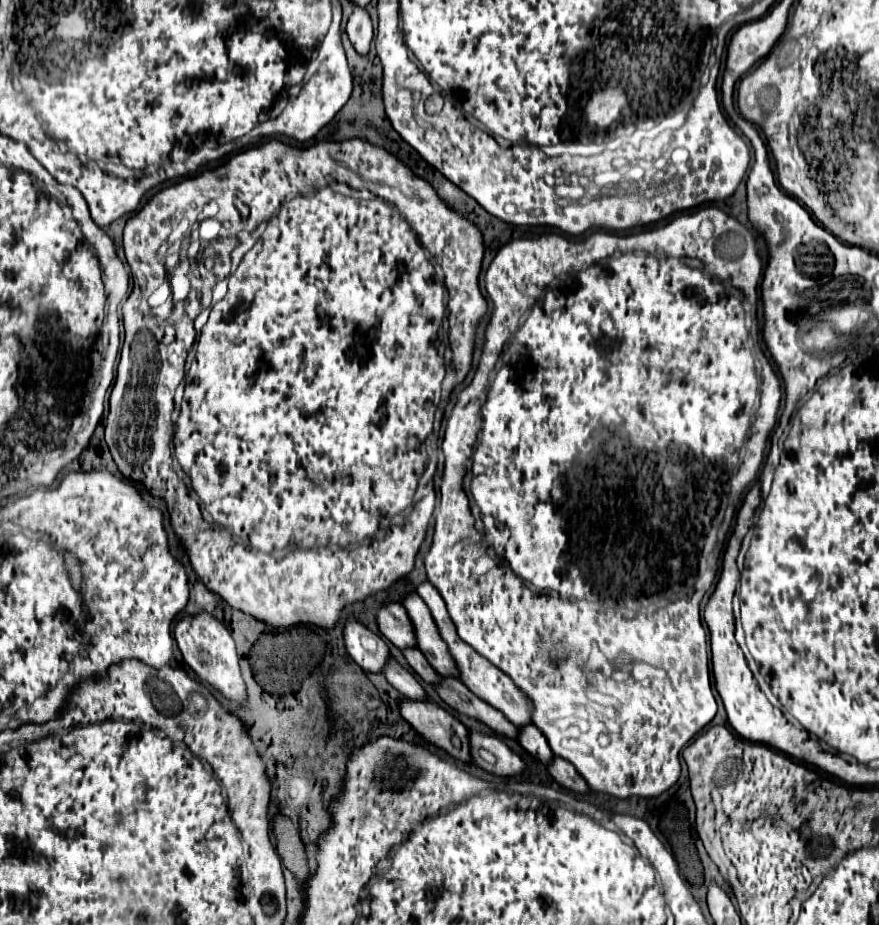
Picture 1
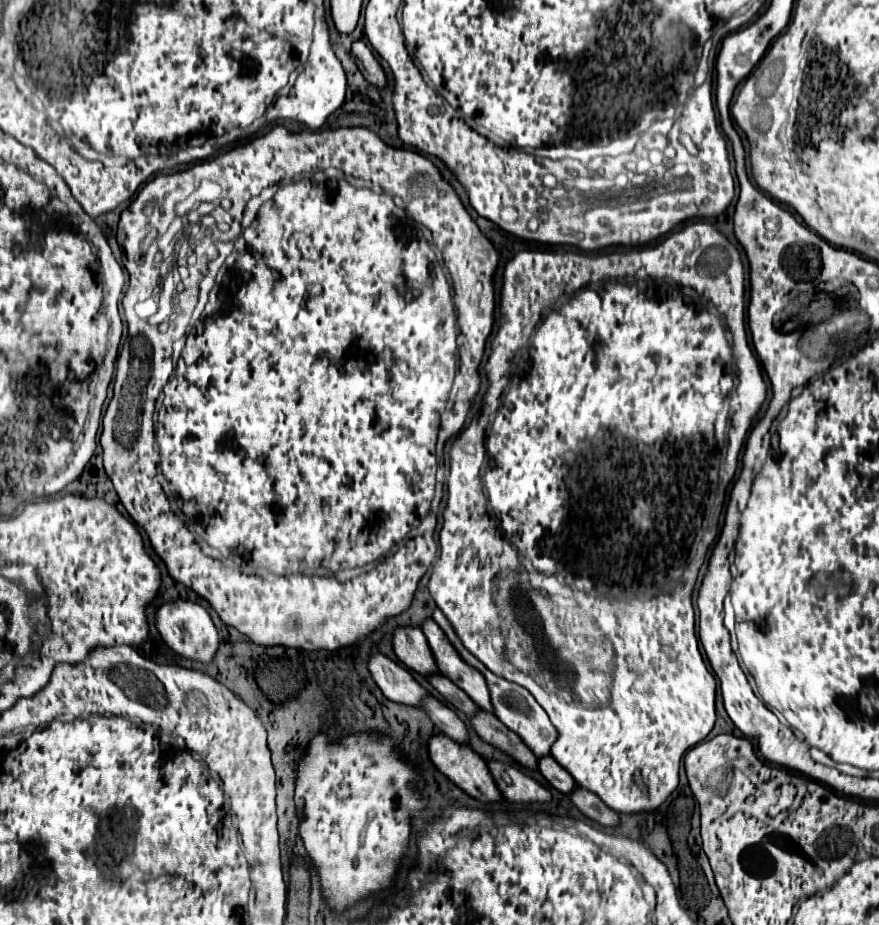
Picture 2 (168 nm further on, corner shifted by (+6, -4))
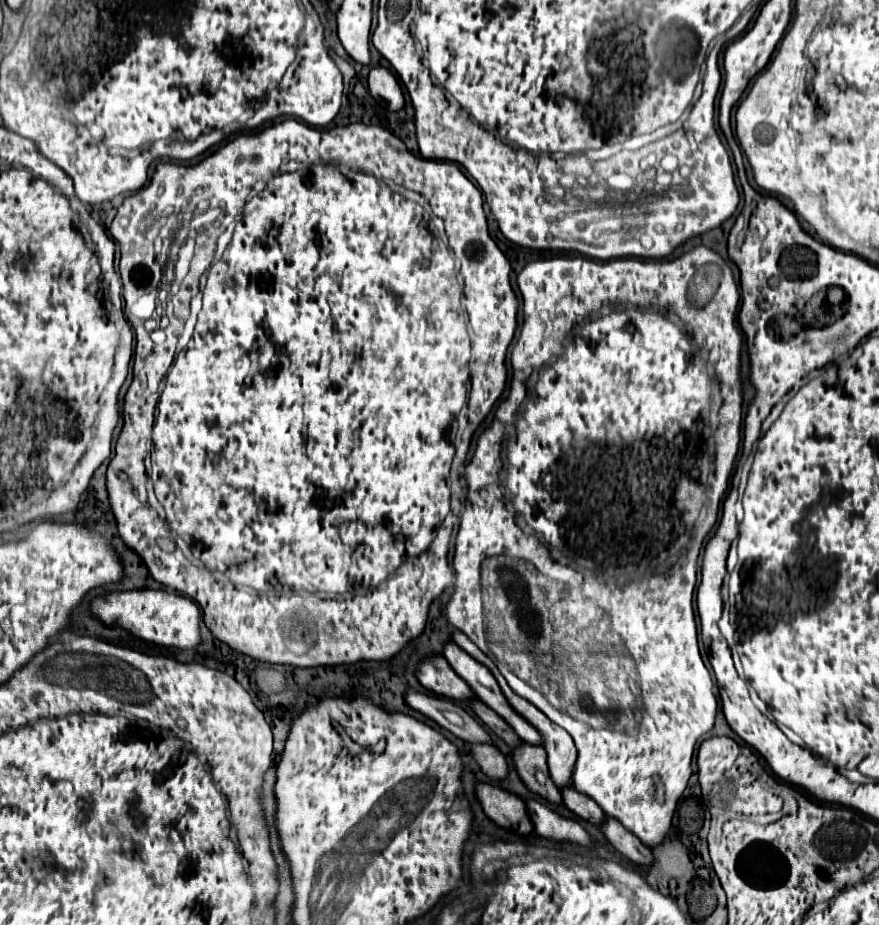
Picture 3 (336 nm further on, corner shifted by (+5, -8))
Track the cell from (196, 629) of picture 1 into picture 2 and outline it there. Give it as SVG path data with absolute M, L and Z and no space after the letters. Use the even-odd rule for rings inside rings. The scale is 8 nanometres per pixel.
M177 599L171 603L163 603L159 607L159 611L155 613L155 627L161 635L161 639L179 655L187 657L187 659L195 659L201 663L209 663L213 661L217 647L219 647L219 635L217 629L209 617L209 613L193 601L185 601L185 599Z

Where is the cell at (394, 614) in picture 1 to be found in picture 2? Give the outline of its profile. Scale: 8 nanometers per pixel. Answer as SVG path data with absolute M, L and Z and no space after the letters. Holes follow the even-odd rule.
M401 627L393 635L393 647L395 655L403 665L417 671L423 677L437 675L439 669L435 665L435 657L431 657L431 647L427 645L427 637L421 629L413 627Z

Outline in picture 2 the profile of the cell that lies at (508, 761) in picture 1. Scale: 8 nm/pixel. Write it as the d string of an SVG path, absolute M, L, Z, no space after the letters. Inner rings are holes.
M487 761L489 763L489 771L497 781L497 787L501 789L501 793L505 795L507 801L511 803L549 803L551 801L551 793L541 787L535 779L523 775L517 767L513 765L505 765L499 761ZM503 773L509 775L509 779L503 779Z

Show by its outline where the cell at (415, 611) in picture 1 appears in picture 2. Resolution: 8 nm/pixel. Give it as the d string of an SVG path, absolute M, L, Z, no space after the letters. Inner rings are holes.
M433 619L425 621L423 633L429 641L441 675L449 677L457 687L461 687L481 709L491 711L491 697L487 693L487 681L483 681L483 675L477 669L471 669L471 665L459 657L455 647L447 641L445 633Z

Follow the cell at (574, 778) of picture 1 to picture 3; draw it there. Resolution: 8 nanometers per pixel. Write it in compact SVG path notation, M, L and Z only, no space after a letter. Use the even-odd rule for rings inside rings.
M606 817L600 829L606 835L606 839L634 863L640 863L640 865L652 863L652 851L634 833L630 833L624 825L620 825L620 821L616 821L614 817Z

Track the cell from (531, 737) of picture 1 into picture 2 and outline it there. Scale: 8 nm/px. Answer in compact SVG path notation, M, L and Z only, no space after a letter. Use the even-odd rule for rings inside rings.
M553 757L539 759L539 771L551 783L551 787L555 787L557 791L561 791L565 795L571 795L577 787L575 779L557 761L553 761Z

